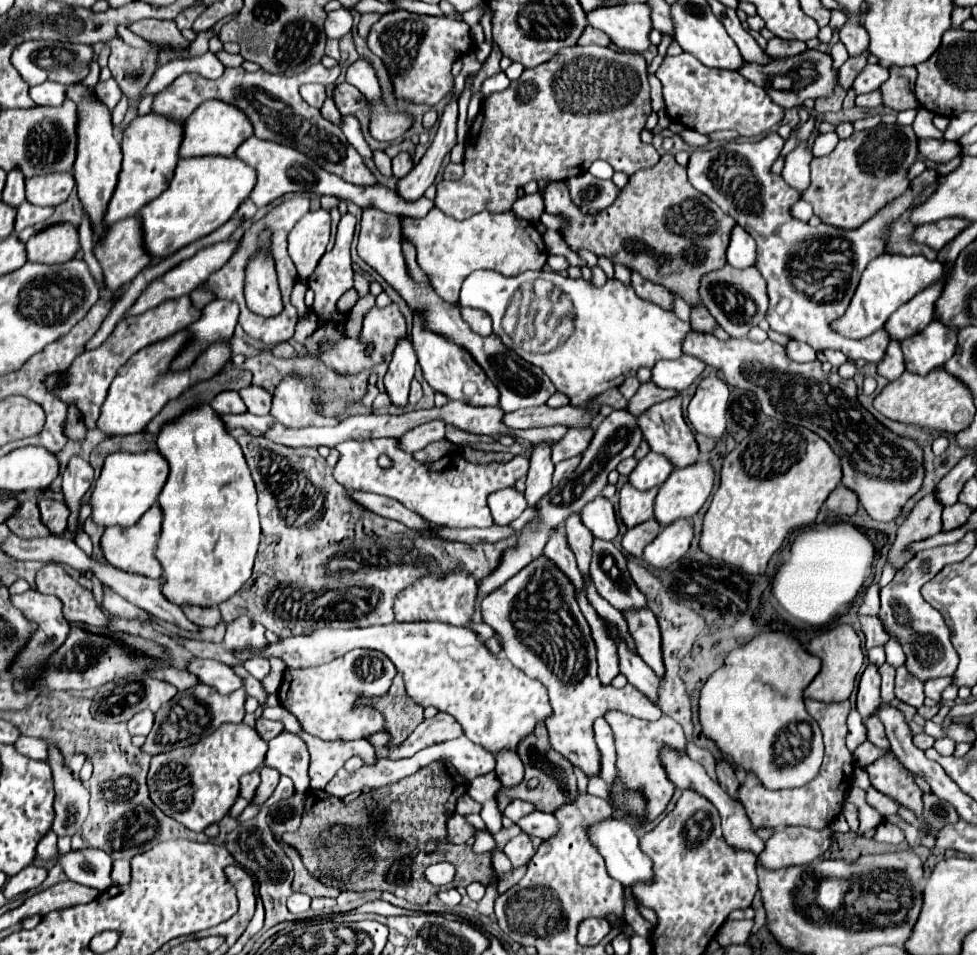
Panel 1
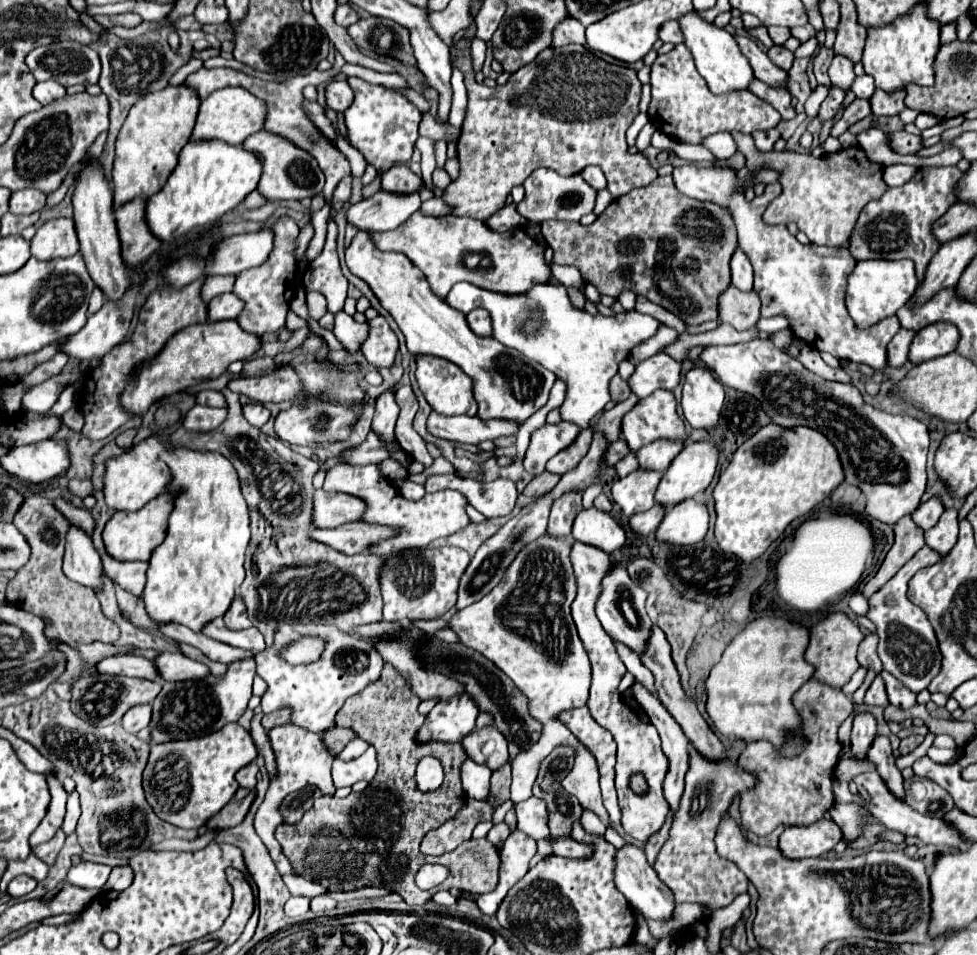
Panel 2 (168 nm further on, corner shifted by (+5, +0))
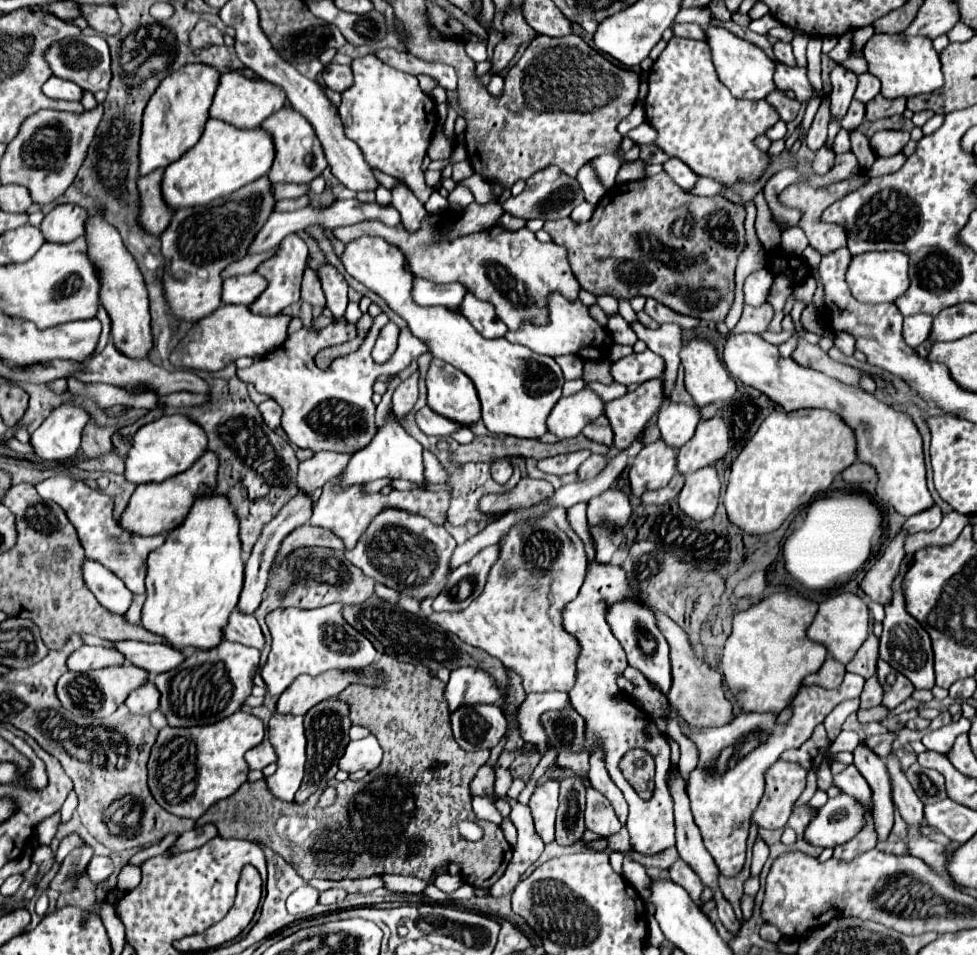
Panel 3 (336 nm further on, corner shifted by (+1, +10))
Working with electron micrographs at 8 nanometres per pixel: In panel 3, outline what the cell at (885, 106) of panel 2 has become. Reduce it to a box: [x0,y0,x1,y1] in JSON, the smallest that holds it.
[865,93,905,121]

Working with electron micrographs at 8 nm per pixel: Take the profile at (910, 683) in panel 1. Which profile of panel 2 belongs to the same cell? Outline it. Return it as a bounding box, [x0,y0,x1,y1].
[879,671,915,709]

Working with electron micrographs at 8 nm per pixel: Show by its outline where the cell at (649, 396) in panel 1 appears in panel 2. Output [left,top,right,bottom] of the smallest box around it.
[591,395,637,443]

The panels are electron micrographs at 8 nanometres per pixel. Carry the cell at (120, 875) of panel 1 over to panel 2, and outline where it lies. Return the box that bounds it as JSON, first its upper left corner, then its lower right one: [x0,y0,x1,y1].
[105,865,133,891]

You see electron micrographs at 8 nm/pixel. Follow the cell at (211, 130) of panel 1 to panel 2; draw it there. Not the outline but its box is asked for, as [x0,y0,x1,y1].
[193,87,267,145]

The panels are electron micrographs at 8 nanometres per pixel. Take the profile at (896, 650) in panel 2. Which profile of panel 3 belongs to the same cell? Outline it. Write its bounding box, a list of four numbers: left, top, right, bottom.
[879,557,935,689]

